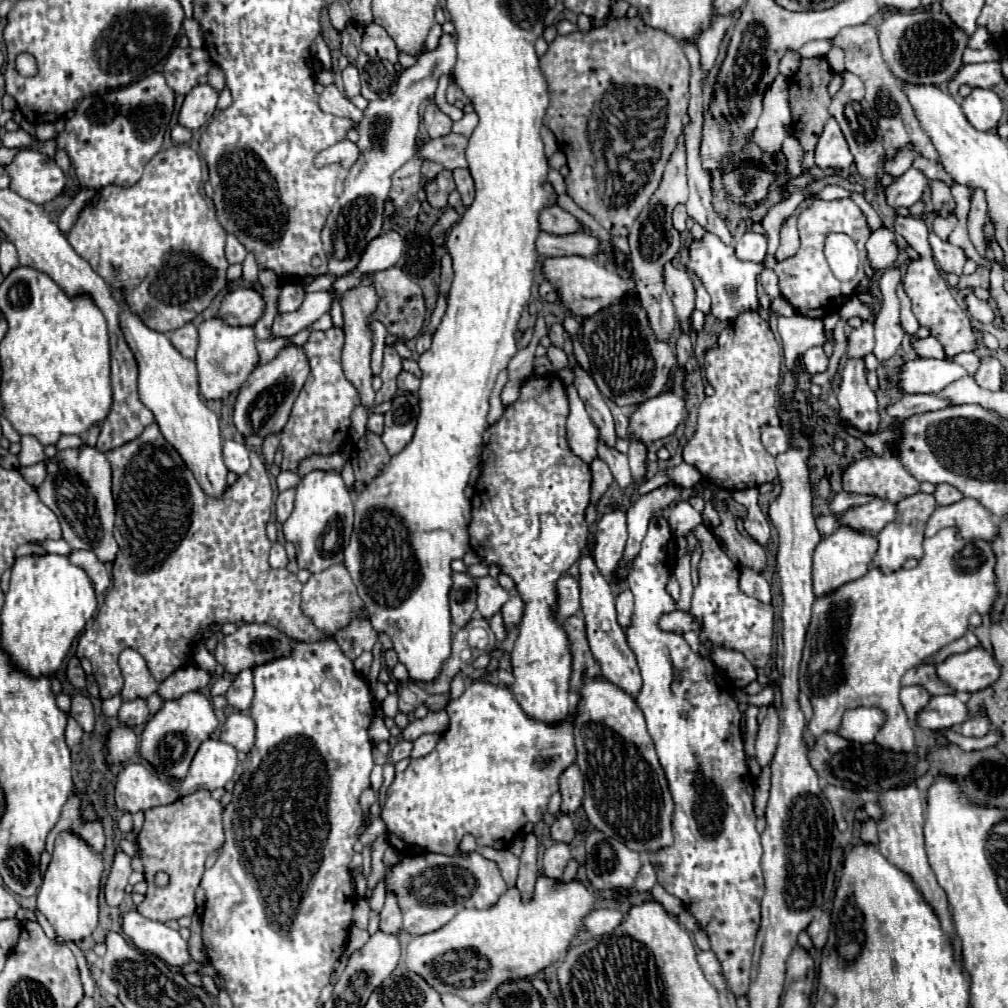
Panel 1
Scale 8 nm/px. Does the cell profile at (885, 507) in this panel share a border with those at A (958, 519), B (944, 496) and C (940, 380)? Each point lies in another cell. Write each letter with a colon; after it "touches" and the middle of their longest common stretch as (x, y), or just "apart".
A: apart
B: apart
C: apart

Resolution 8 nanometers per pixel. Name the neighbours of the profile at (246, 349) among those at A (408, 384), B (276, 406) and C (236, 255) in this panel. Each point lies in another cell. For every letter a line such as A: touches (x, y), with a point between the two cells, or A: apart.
A: apart
B: touches (247, 378)
C: apart

